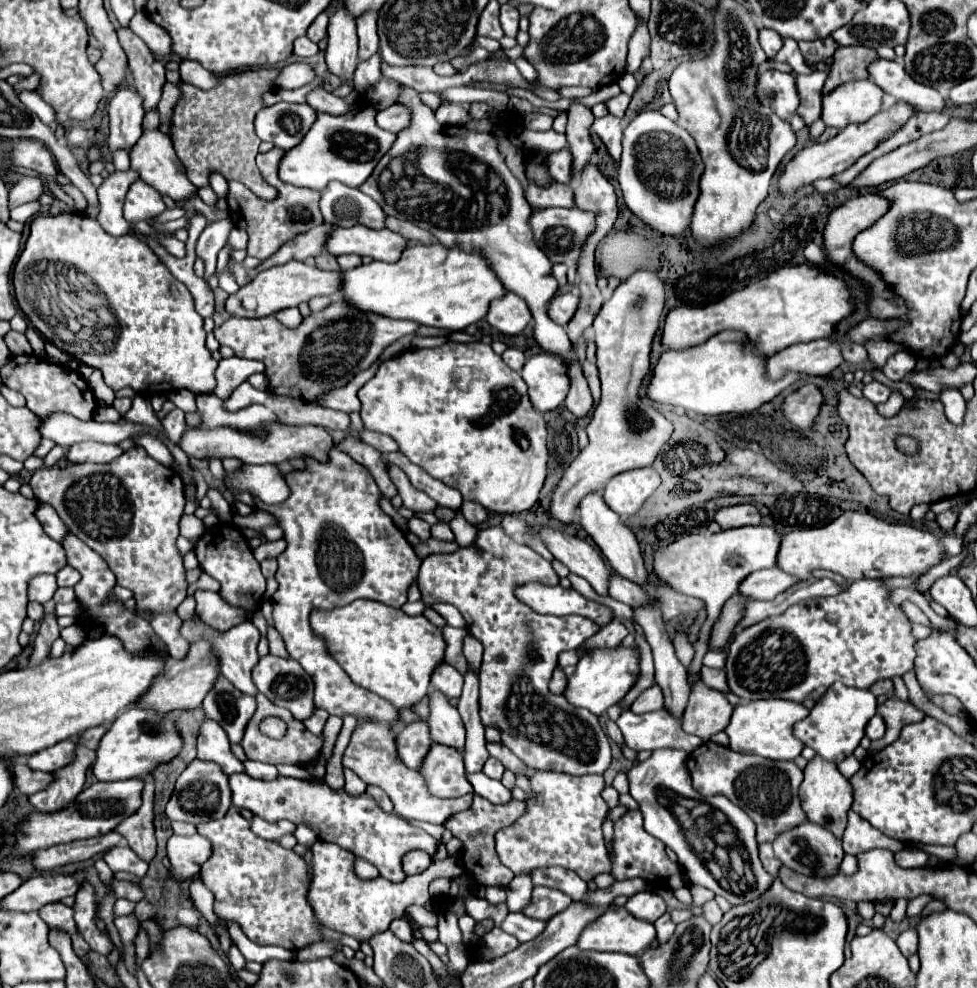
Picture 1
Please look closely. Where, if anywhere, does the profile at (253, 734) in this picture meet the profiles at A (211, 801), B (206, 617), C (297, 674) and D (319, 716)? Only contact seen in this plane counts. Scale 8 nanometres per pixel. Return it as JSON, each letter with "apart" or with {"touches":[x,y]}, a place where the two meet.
{"A":"apart","B":"apart","C":{"touches":[282,707]},"D":{"touches":[311,731]}}

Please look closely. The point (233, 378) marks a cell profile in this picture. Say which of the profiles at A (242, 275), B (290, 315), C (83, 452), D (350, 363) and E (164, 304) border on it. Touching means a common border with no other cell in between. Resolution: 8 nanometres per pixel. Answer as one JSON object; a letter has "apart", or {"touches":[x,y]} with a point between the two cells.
{"A":"apart","B":"apart","C":"apart","D":{"touches":[253,359]},"E":{"touches":[215,377]}}

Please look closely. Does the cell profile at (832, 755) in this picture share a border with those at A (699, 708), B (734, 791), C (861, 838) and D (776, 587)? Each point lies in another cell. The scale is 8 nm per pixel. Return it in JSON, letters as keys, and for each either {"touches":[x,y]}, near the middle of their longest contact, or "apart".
{"A":"apart","B":"apart","C":"apart","D":"apart"}

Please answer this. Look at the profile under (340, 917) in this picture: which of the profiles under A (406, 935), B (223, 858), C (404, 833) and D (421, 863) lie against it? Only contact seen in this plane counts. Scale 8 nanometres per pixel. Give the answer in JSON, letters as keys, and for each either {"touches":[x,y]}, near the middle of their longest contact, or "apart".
{"A":{"touches":[393,920]},"B":{"touches":[308,898]},"C":{"touches":[338,845]},"D":{"touches":[420,872]}}

